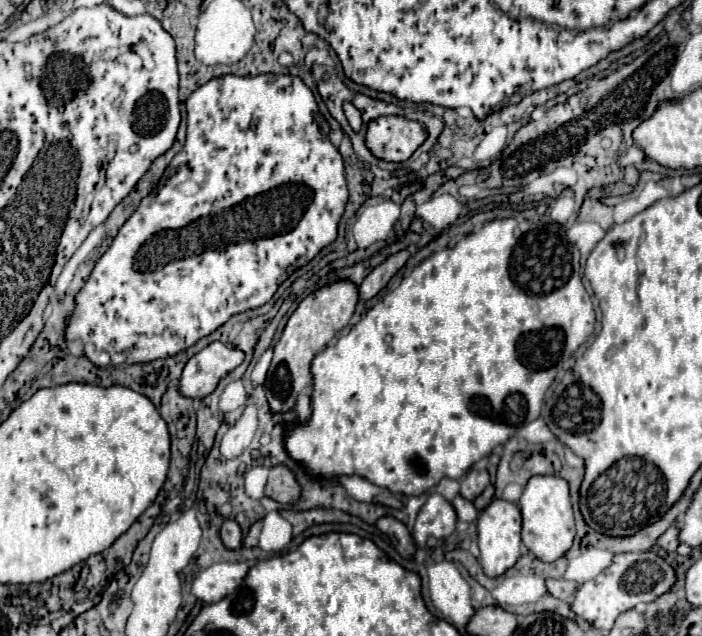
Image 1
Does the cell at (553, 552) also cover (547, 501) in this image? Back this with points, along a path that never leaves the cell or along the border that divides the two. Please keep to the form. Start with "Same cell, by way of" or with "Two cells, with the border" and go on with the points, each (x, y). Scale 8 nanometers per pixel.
Same cell, by way of (547, 524)

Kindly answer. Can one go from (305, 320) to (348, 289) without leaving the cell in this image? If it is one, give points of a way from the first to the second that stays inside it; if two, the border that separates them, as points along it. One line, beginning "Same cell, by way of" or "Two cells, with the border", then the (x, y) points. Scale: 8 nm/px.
Same cell, by way of (325, 304)

